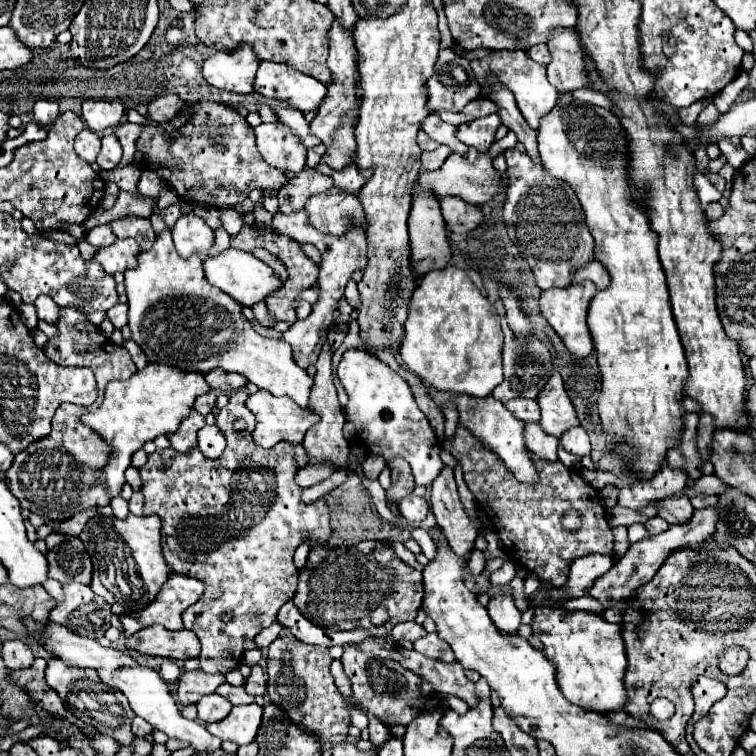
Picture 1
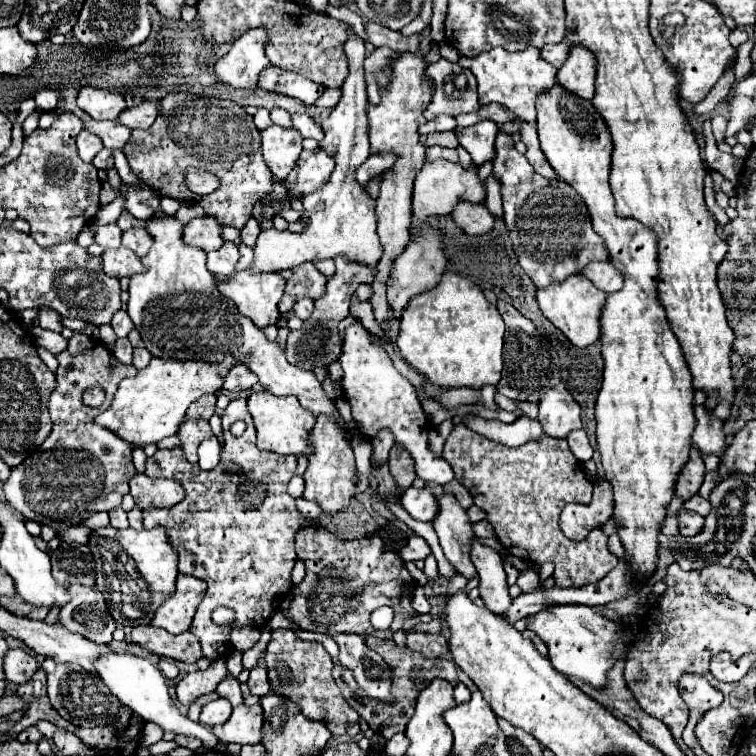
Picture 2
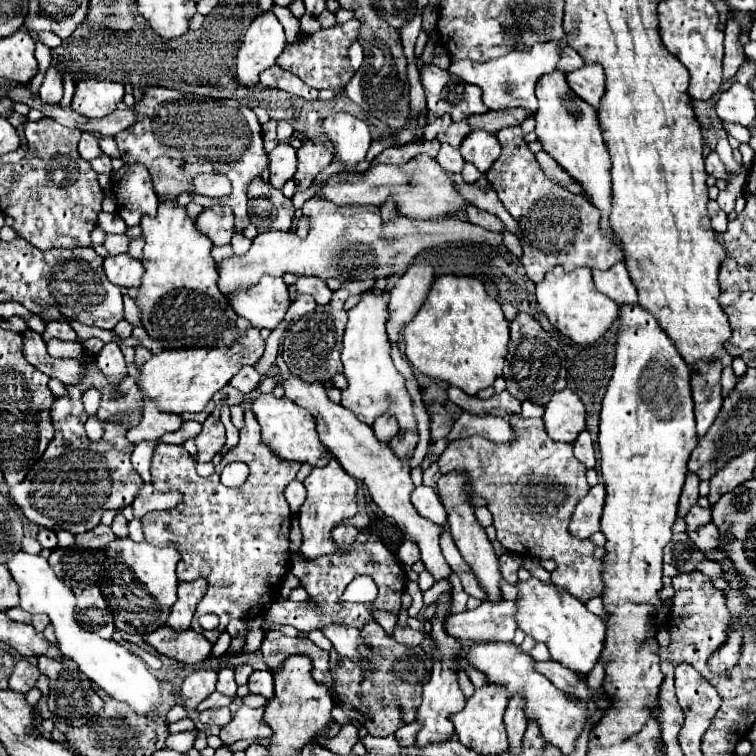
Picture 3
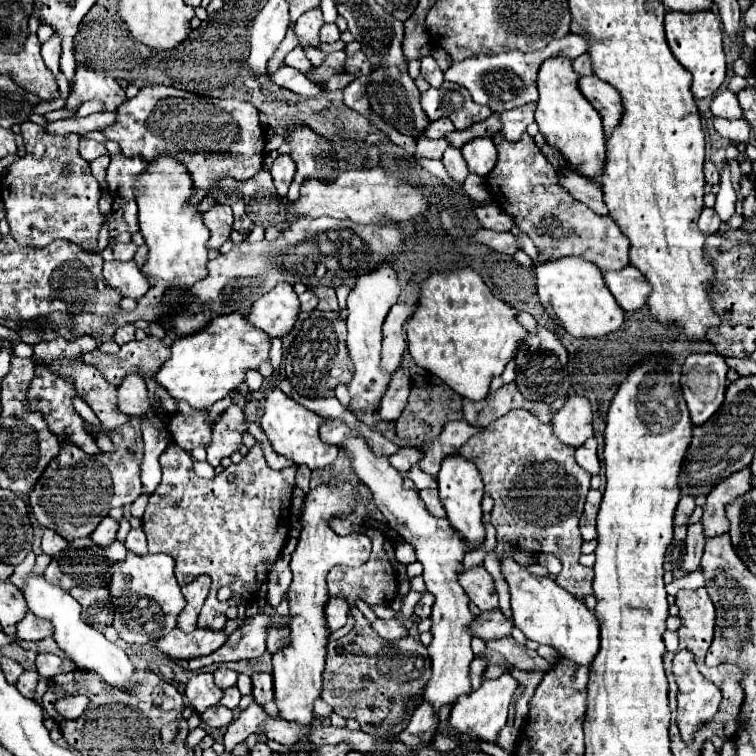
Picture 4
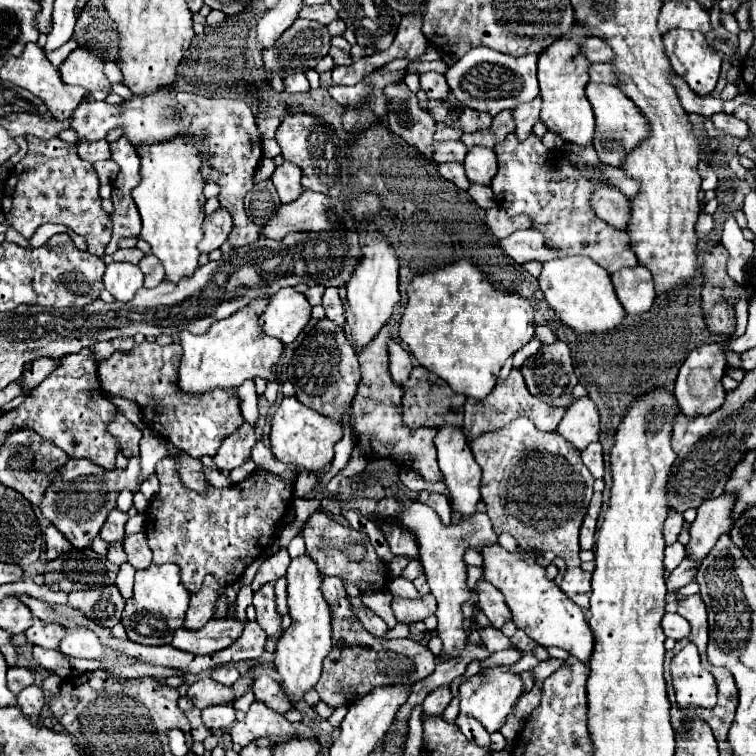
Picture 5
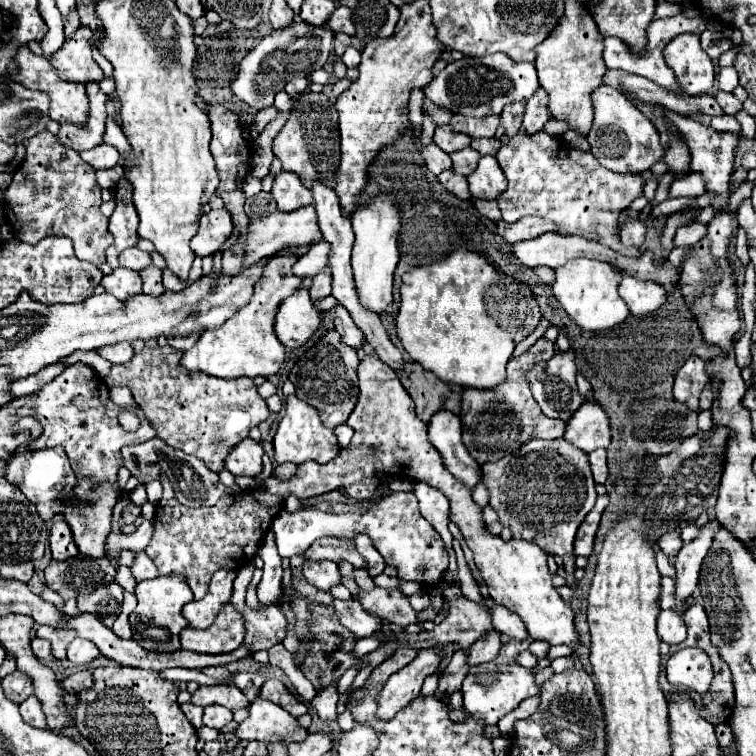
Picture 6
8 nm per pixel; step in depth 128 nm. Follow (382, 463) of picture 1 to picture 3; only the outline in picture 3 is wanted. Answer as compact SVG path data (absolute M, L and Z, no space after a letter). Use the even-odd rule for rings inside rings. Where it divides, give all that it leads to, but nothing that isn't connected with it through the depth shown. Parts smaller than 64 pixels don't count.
M382 414L374 424L372 424L372 430L374 430L374 434L376 434L376 438L380 440L380 442L384 442L384 444L388 444L396 434L398 434L398 430L400 430L400 426L398 426L398 420L392 416L392 414Z

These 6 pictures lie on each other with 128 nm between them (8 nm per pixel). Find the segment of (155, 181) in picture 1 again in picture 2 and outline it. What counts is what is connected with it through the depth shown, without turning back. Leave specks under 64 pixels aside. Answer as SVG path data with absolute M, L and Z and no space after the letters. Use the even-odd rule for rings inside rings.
M114 150L114 160L116 160L114 166L116 166L120 178L122 178L126 184L132 184L132 180L134 180L136 176L132 174L132 170L130 170L130 166L128 166L128 162L126 162L124 152L122 152L122 150Z

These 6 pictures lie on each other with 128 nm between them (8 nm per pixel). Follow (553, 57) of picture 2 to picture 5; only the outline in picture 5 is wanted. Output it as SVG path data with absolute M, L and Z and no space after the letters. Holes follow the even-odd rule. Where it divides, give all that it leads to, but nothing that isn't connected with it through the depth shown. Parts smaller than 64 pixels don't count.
M592 64L590 66L590 80L592 82L602 82L602 84L618 84L618 76L612 72L610 64Z

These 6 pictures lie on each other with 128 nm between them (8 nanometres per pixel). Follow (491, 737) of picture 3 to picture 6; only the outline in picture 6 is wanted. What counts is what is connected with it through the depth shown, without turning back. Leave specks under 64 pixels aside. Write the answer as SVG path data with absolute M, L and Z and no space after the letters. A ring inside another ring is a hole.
M510 640L508 644L504 644L500 648L500 654L496 660L486 662L486 664L478 664L470 670L470 674L464 678L462 682L462 694L464 694L464 710L468 714L480 714L484 718L486 724L498 724L498 720L502 716L506 716L508 712L512 712L522 700L536 696L538 688L536 688L536 680L532 670L522 668L516 662L516 656L528 648L528 640L524 642L516 642Z

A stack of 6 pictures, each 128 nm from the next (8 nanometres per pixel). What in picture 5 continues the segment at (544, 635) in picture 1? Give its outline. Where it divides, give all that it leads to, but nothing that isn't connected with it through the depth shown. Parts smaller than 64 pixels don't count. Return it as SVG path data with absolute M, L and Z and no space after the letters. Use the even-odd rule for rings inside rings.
M486 544L480 554L484 560L484 580L504 594L516 628L524 630L536 644L544 648L558 646L576 656L580 662L588 662L594 648L594 636L586 624L584 612L580 606L570 602L556 582L546 578L546 568L538 564L536 554L526 550L508 552L500 544Z

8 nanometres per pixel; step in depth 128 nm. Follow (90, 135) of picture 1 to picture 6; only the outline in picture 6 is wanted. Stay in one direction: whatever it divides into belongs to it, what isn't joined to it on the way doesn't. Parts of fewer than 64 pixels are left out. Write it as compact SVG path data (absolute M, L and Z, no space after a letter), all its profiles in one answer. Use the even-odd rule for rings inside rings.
M100 144L92 150L86 150L80 154L80 158L90 164L94 170L106 170L106 168L114 168L120 162L120 154L114 146L108 144Z

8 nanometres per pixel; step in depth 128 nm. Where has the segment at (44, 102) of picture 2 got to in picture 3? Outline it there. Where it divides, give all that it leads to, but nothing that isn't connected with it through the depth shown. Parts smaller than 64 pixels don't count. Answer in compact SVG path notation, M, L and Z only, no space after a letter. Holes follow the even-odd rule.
M52 50L52 62L46 70L44 82L40 86L40 98L46 104L58 104L62 100L62 74L58 72L58 54Z

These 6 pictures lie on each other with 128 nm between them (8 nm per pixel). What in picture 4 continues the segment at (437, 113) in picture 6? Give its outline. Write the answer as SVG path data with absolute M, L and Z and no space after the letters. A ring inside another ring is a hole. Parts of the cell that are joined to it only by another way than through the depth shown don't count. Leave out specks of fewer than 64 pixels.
M426 56L426 60L422 62L422 78L432 86L432 88L440 88L444 82L442 70L438 68L436 60L432 56Z

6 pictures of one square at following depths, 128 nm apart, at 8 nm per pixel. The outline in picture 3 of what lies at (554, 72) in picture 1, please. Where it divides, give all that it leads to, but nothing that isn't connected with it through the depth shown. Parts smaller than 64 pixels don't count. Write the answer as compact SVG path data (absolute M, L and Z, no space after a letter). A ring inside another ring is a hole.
M586 64L580 70L566 74L568 86L590 106L600 108L600 100L604 96L604 70L600 64Z

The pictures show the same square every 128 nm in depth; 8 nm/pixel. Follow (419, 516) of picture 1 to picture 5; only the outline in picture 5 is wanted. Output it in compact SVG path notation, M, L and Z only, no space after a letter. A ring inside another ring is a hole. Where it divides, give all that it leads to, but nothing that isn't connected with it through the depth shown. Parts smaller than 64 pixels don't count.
M424 490L424 492L418 494L418 502L430 506L440 516L440 522L442 524L450 524L450 502L446 500L446 496Z

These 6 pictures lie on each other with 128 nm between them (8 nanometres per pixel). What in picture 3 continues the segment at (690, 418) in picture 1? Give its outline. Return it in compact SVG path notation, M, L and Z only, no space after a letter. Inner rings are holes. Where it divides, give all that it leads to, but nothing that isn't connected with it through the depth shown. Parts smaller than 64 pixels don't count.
M692 474L686 476L686 484L684 484L684 490L682 490L682 496L680 496L680 504L678 504L678 516L684 518L688 514L688 510L696 504L698 484L700 484L698 476L692 476Z

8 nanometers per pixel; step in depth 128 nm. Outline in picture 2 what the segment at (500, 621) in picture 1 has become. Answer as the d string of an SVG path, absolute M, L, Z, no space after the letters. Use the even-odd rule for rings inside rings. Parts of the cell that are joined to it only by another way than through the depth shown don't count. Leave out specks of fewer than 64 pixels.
M476 536L472 538L470 548L470 560L476 566L480 584L480 598L486 602L486 608L494 614L506 612L510 608L512 598L508 596L508 584L506 584L506 572L502 568L502 558L496 550L490 546L484 546Z

